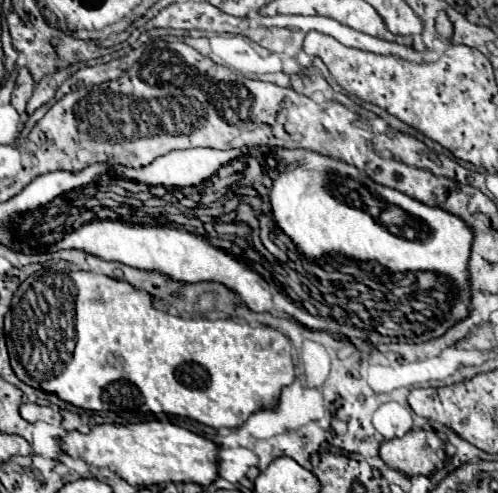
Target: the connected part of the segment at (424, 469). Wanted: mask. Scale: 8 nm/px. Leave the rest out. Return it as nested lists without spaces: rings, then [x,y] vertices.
[[[419,428],[409,430],[403,438],[385,440],[379,454],[389,468],[405,476],[431,476],[445,462],[443,440],[433,430],[425,432]]]

